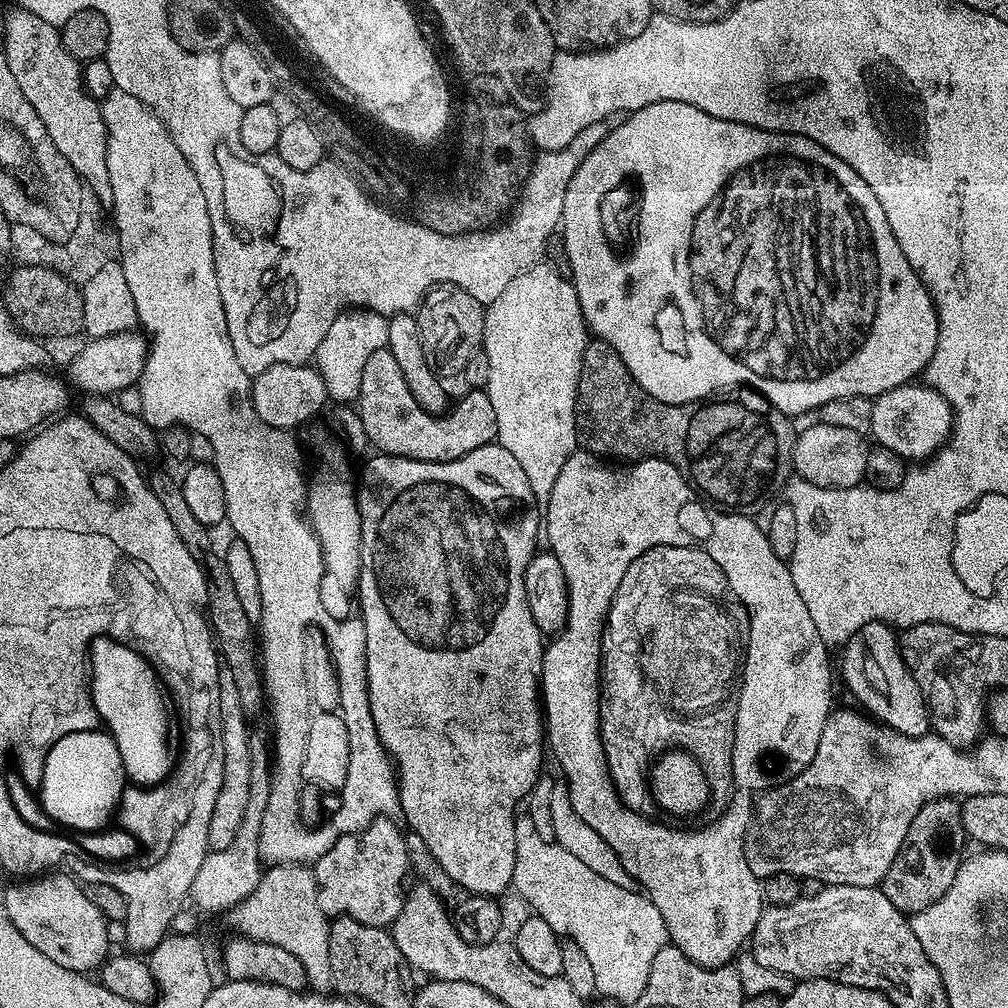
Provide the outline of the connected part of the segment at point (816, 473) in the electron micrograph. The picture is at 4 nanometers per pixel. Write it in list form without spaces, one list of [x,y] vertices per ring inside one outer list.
[[[809,423],[804,433],[797,435],[792,450],[792,466],[795,475],[802,480],[809,480],[819,488],[854,488],[864,480],[866,454],[869,445],[865,437],[854,430],[842,430],[838,426]]]

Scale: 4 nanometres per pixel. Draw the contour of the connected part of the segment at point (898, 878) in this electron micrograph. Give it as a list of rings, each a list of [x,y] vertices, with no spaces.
[[[939,798],[936,800],[927,800],[920,807],[918,814],[914,814],[914,822],[910,822],[910,830],[906,838],[900,843],[898,854],[890,866],[890,870],[884,876],[882,881],[882,891],[890,902],[899,912],[911,914],[921,912],[927,908],[933,907],[950,890],[950,886],[956,877],[956,871],[960,869],[962,853],[959,848],[966,843],[964,837],[964,827],[960,821],[960,804],[952,798]]]

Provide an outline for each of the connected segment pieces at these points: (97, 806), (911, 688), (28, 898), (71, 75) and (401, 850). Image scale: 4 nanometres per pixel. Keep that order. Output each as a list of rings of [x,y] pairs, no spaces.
[[[95,728],[70,733],[55,742],[48,751],[38,790],[42,792],[42,806],[52,819],[74,830],[88,832],[84,834],[92,834],[109,818],[111,821],[125,787],[126,775],[117,744],[107,731]]]
[[[875,620],[862,626],[843,646],[842,653],[840,664],[838,660],[839,675],[840,672],[844,675],[845,686],[856,695],[859,707],[869,717],[907,736],[929,735],[930,717],[924,695],[900,657],[898,636],[891,624]]]
[[[52,872],[39,877],[14,882],[6,892],[2,907],[7,912],[7,917],[10,918],[20,934],[32,946],[40,950],[46,958],[57,962],[58,966],[63,966],[75,972],[89,973],[97,969],[100,964],[107,959],[110,949],[108,949],[108,921],[102,915],[101,911],[84,894],[83,887],[76,884],[71,875],[58,874]]]
[[[15,6],[9,8],[8,17],[4,20],[2,46],[6,50],[6,62],[10,66],[10,74],[14,74],[14,82],[18,82],[18,90],[26,94],[26,102],[33,107],[33,117],[44,127],[49,142],[56,147],[55,155],[61,155],[66,158],[66,162],[70,162],[70,166],[77,172],[77,178],[83,181],[89,193],[96,196],[104,206],[111,205],[112,187],[110,174],[106,170],[108,131],[100,113],[98,100],[85,91],[81,61],[75,60],[66,50],[57,25],[42,22],[38,14],[25,8]]]
[[[378,816],[368,823],[361,832],[346,834],[326,850],[320,859],[315,861],[316,889],[318,890],[318,906],[322,906],[324,915],[329,918],[349,916],[366,926],[388,928],[398,918],[404,905],[406,887],[404,879],[408,876],[408,844],[400,833],[401,825],[395,819]]]

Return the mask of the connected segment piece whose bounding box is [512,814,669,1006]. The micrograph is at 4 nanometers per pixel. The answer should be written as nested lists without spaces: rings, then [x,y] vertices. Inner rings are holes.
[[[523,814],[516,816],[516,829],[514,830],[514,850],[516,853],[514,854],[514,874],[512,875],[514,892],[517,892],[532,907],[531,911],[535,915],[541,916],[545,920],[547,925],[550,926],[550,930],[554,930],[557,936],[567,938],[571,943],[577,944],[586,954],[586,962],[590,962],[590,965],[594,968],[594,982],[596,983],[596,991],[600,996],[612,996],[625,1006],[635,1005],[636,999],[642,994],[642,990],[646,990],[648,985],[650,966],[654,966],[654,954],[658,954],[658,950],[662,950],[665,944],[669,943],[666,922],[662,922],[662,914],[658,914],[658,906],[654,906],[654,902],[649,900],[643,891],[622,890],[622,886],[614,886],[614,882],[594,874],[594,870],[590,870],[590,866],[586,866],[578,858],[574,858],[574,854],[570,854],[570,850],[566,850],[561,844],[557,844],[555,839],[547,839],[544,840],[543,834],[536,829],[536,824],[530,817],[523,816]]]

